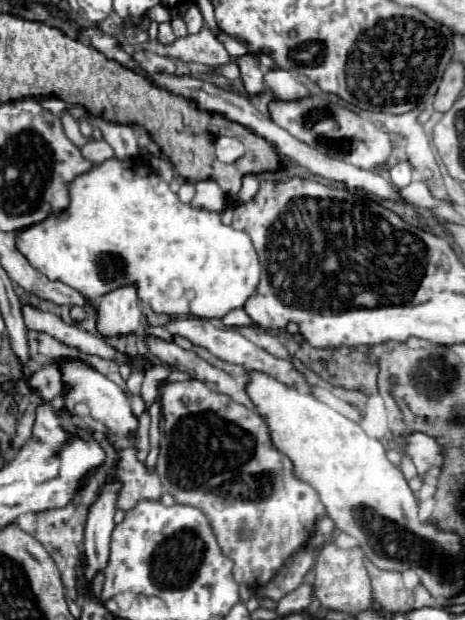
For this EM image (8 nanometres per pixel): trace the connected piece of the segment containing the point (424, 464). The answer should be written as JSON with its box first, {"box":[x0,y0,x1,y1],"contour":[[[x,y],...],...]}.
{"box":[405,433,443,473],"contour":[[[413,433],[407,437],[405,453],[411,457],[419,473],[427,473],[431,467],[441,465],[441,453],[443,449],[435,443],[433,437],[425,433]]]}

